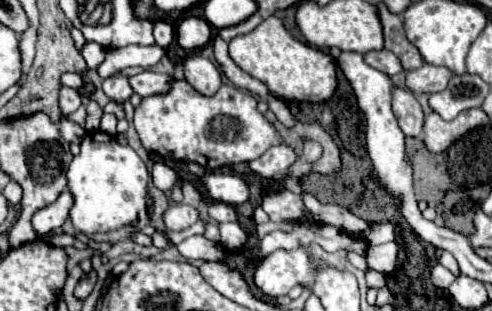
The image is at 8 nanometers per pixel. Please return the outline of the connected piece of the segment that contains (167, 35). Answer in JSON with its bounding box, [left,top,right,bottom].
[153,22,173,50]

